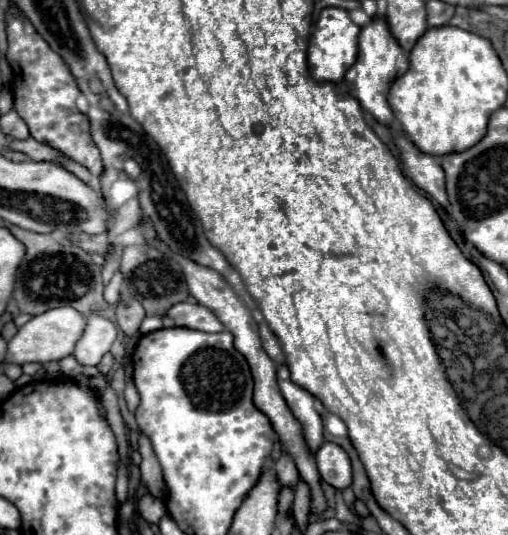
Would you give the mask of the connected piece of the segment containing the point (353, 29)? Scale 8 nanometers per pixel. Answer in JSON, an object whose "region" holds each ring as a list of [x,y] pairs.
{"region":[[[327,7],[321,11],[319,21],[315,25],[315,33],[311,37],[311,45],[307,51],[309,71],[317,83],[339,83],[347,73],[347,67],[357,59],[357,37],[361,27],[355,25],[345,9]]]}

